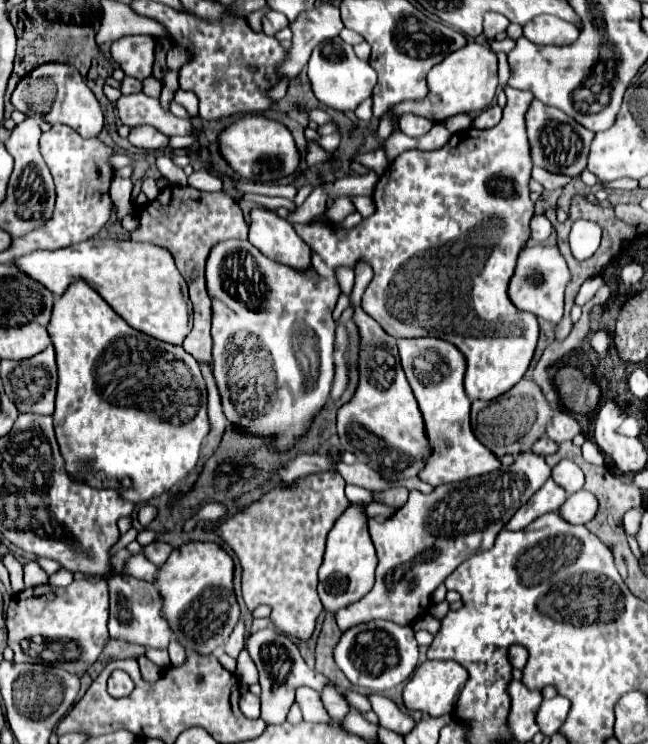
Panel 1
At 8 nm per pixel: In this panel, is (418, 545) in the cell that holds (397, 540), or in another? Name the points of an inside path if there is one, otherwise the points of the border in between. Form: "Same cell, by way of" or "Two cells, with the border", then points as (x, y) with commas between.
Same cell, by way of (408, 546)

